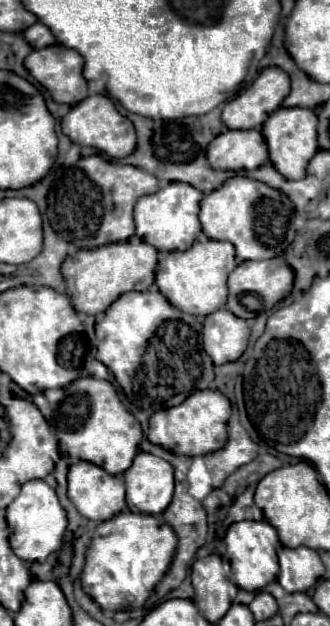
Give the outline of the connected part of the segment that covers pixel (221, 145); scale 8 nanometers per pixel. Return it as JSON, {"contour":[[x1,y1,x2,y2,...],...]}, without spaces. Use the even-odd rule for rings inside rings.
{"contour":[[226,130,210,142,206,158,214,170,256,170,268,160,268,148,260,130]]}

